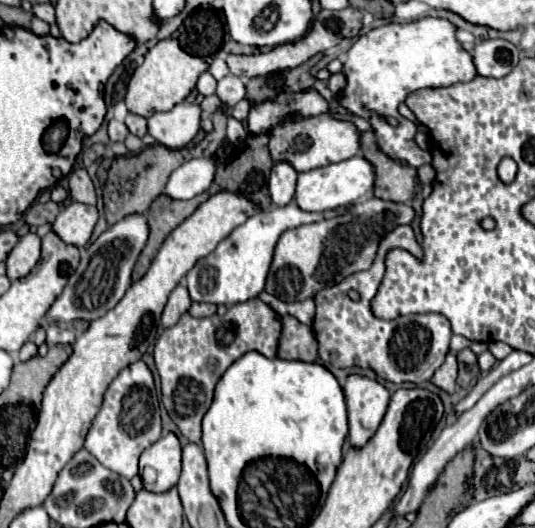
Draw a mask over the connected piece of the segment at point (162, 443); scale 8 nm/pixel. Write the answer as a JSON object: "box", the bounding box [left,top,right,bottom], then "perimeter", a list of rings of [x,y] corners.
{"box":[140,433,182,493],"perimeter":[[[168,433],[168,435],[160,437],[154,445],[150,445],[140,455],[140,469],[150,465],[158,473],[154,483],[144,485],[146,491],[164,493],[178,483],[178,477],[180,477],[180,449],[182,447],[180,447],[178,437],[174,433]]]}

